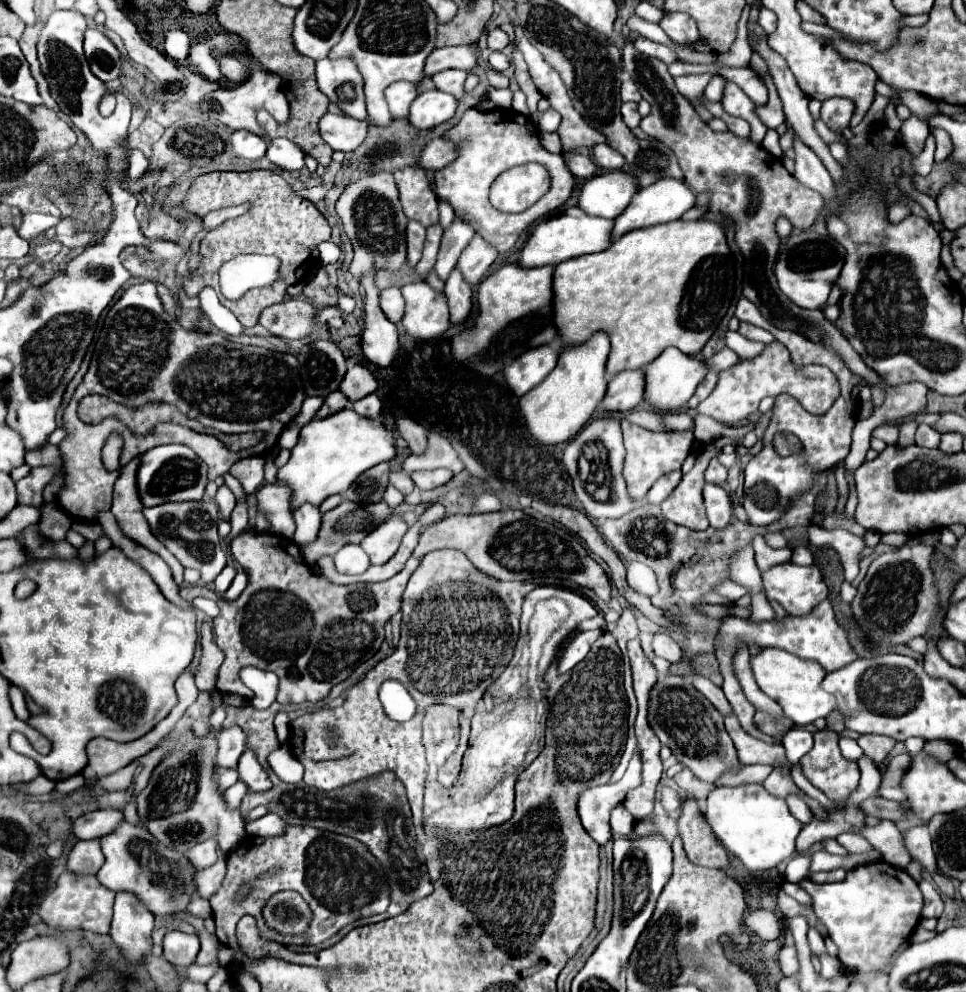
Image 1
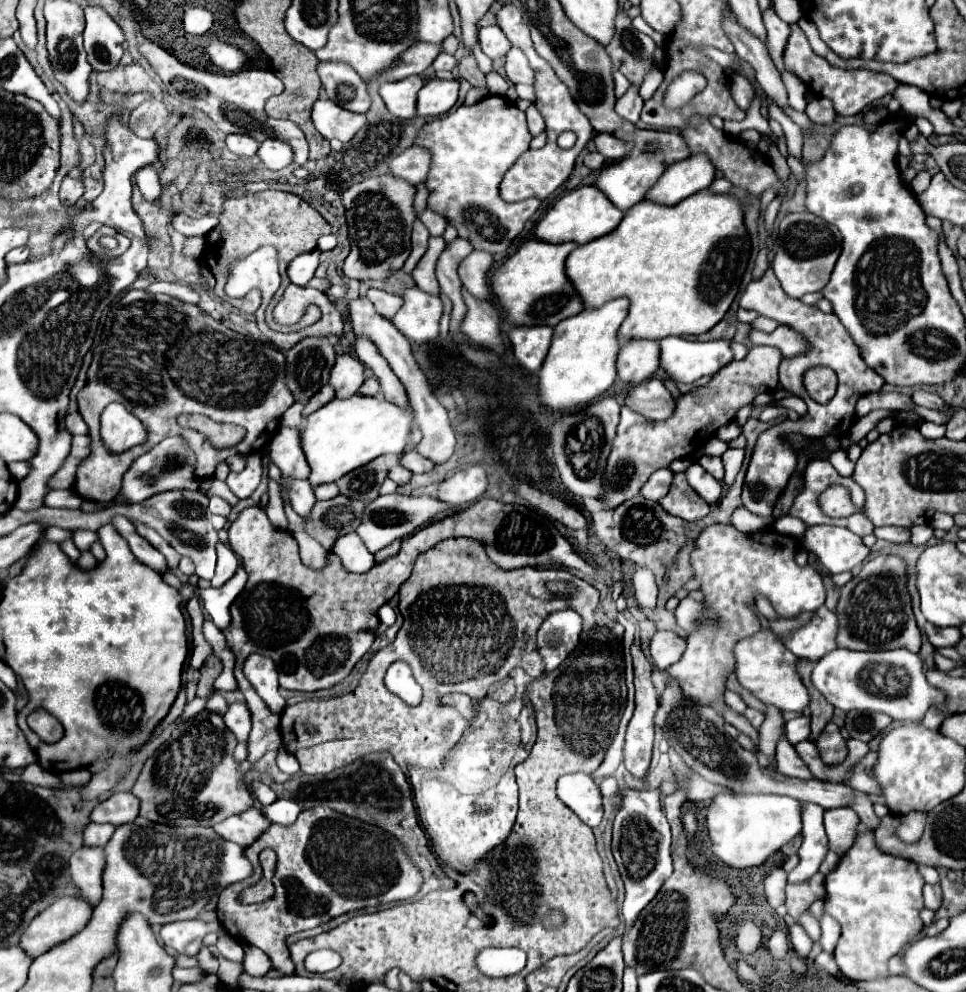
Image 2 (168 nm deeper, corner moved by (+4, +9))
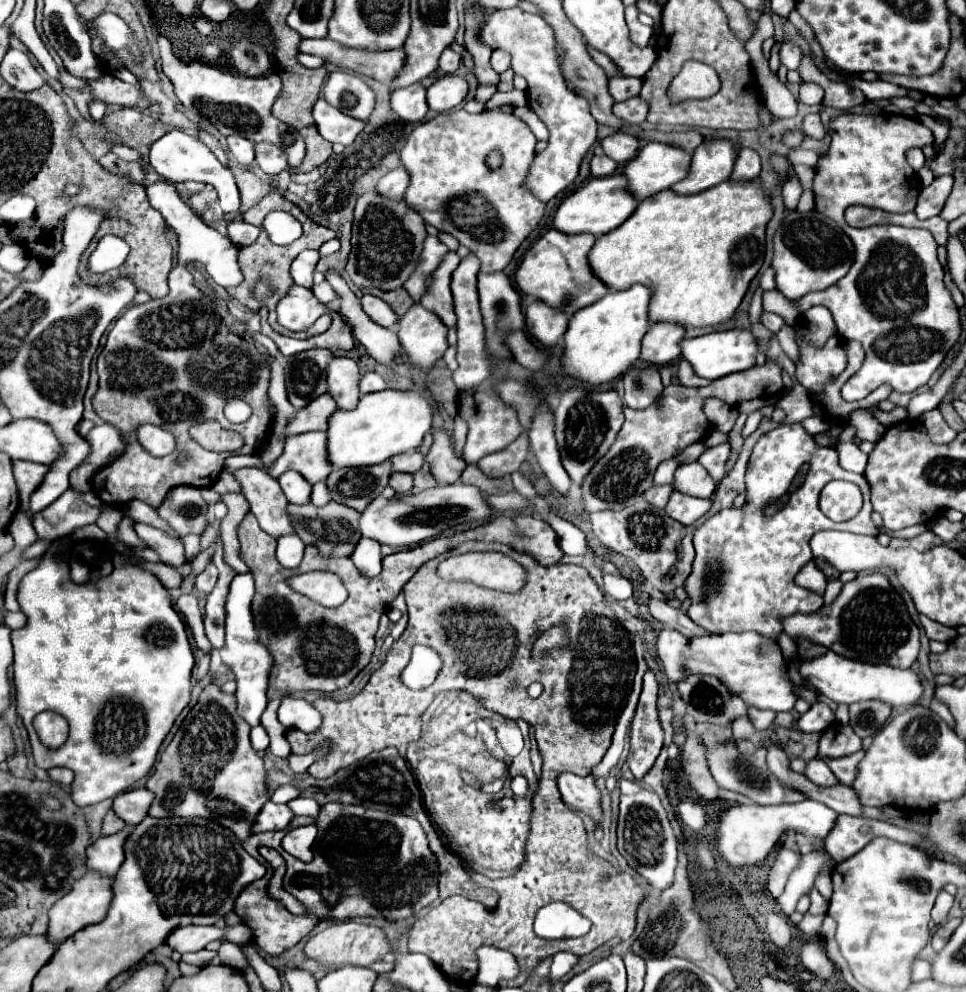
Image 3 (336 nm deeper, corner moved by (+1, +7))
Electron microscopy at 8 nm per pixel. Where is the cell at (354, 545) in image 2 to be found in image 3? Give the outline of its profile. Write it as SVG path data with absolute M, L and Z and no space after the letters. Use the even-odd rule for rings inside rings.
M359 539L353 555L351 555L351 561L355 563L355 567L367 575L367 577L375 577L381 573L381 545L373 539Z

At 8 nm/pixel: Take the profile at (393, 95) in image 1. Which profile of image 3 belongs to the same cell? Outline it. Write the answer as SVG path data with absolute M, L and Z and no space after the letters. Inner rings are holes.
M415 83L395 91L391 95L391 107L401 119L411 123L421 123L429 111L425 101L425 89L419 83Z

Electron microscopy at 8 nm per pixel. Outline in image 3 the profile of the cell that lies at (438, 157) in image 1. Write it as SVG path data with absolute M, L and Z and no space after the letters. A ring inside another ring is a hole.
M399 167L399 169L387 173L387 175L377 183L375 191L377 191L379 195L383 195L383 197L389 197L389 199L401 199L403 193L405 193L405 189L407 189L407 185L409 185L407 181L409 181L407 173L403 171L403 167Z

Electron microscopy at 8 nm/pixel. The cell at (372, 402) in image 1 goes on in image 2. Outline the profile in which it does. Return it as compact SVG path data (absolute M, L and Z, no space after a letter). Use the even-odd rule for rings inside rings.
M366 379L364 381L364 385L360 387L360 391L358 391L360 395L364 395L364 397L376 397L378 393L380 393L380 385L378 385L378 381L376 379Z

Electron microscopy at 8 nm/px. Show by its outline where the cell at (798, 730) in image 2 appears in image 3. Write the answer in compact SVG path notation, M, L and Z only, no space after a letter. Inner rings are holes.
M817 701L809 707L807 713L803 713L799 719L797 719L797 727L803 731L803 733L821 733L825 731L831 723L835 721L835 715L831 711L831 707L823 701Z

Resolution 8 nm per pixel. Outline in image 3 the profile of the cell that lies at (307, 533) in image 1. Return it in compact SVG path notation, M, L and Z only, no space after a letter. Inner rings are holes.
M285 471L279 477L279 485L281 485L281 489L283 489L289 503L297 503L297 505L309 503L311 485L297 471Z

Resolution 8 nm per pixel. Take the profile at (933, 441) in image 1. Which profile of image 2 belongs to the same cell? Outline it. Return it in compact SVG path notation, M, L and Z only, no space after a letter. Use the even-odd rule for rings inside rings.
M924 421L918 429L920 429L920 433L922 433L926 439L940 439L940 437L944 437L946 425L936 425L936 423Z

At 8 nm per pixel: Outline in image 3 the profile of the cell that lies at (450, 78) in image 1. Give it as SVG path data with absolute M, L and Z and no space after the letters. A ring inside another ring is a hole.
M447 47L447 49L443 51L441 59L439 59L439 69L441 69L443 73L455 73L459 65L461 65L461 55Z

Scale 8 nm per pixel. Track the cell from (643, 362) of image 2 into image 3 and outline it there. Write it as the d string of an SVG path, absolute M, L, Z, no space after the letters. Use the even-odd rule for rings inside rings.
M667 321L653 323L649 335L643 337L641 359L651 361L657 367L677 361L681 355L679 343L685 337L685 331L687 329L677 323L667 323Z

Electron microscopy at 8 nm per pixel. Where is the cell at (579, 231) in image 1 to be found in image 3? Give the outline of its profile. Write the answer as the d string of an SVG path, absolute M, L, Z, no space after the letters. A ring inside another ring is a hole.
M621 173L611 175L611 177L601 177L601 179L591 179L585 187L577 189L573 195L569 195L561 207L557 209L553 217L553 227L565 233L591 233L591 235L603 235L625 223L635 207L637 199L625 191L625 177Z

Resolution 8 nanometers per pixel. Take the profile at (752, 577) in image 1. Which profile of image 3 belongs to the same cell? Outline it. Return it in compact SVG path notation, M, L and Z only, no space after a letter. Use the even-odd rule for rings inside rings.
M881 573L855 577L843 585L833 603L823 605L811 615L797 613L793 617L785 617L783 627L793 639L807 637L847 659L857 659L861 663L911 667L919 653L919 627L911 621L899 593Z

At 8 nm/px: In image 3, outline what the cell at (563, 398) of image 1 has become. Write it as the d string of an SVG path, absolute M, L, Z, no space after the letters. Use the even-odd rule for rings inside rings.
M639 283L625 291L609 291L597 303L577 311L563 337L563 373L579 379L587 387L597 387L623 375L639 359L641 339L649 331L651 321L647 309L651 295L651 289Z

